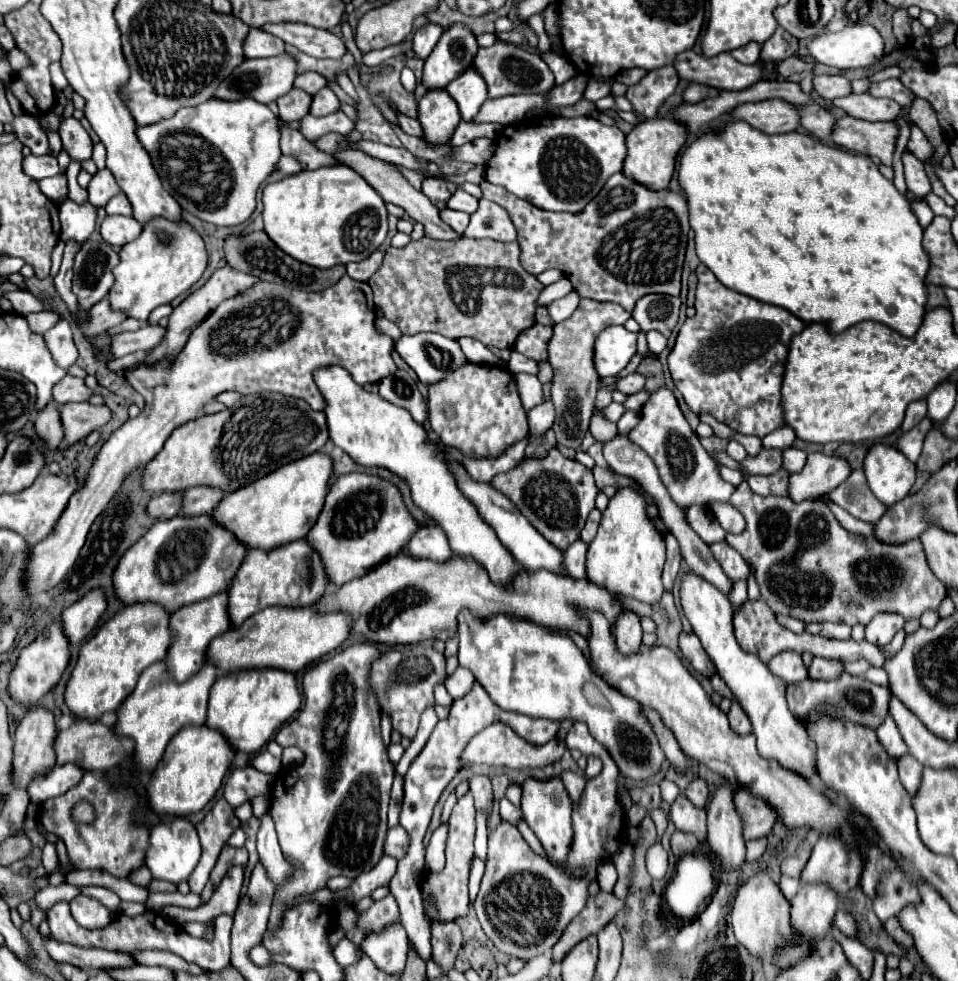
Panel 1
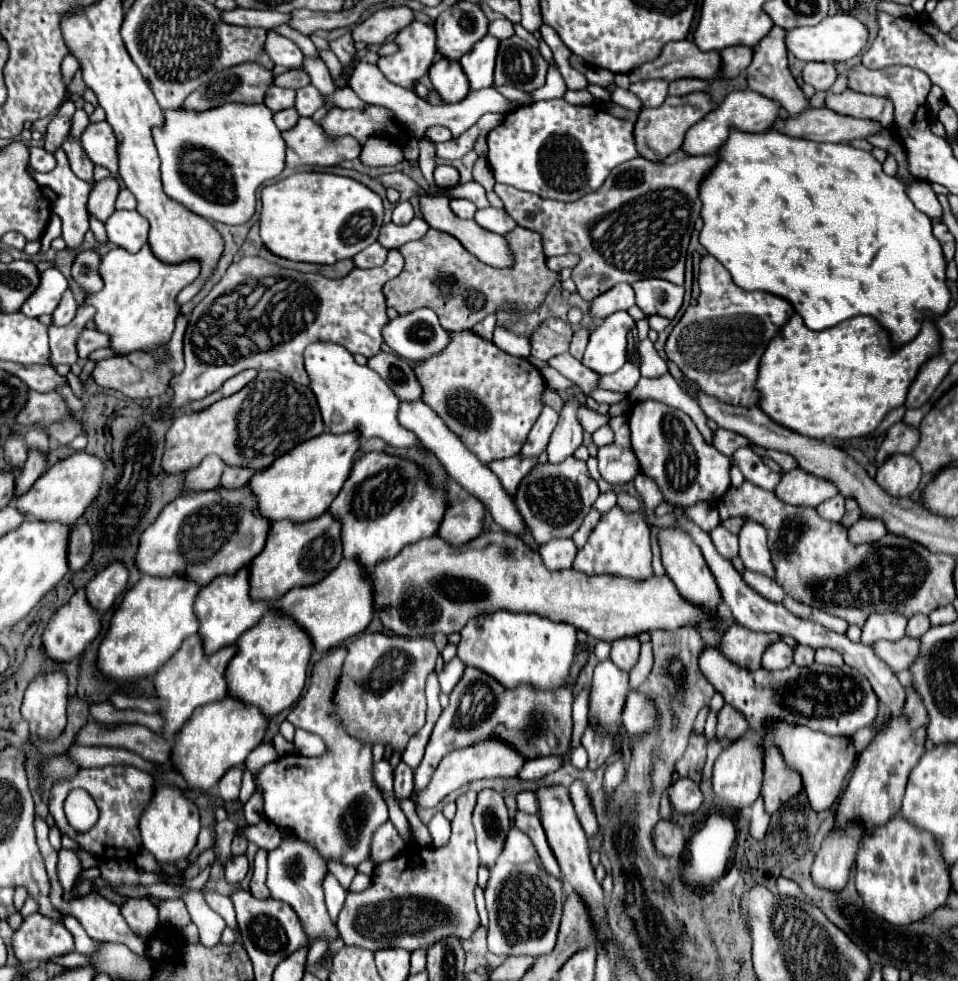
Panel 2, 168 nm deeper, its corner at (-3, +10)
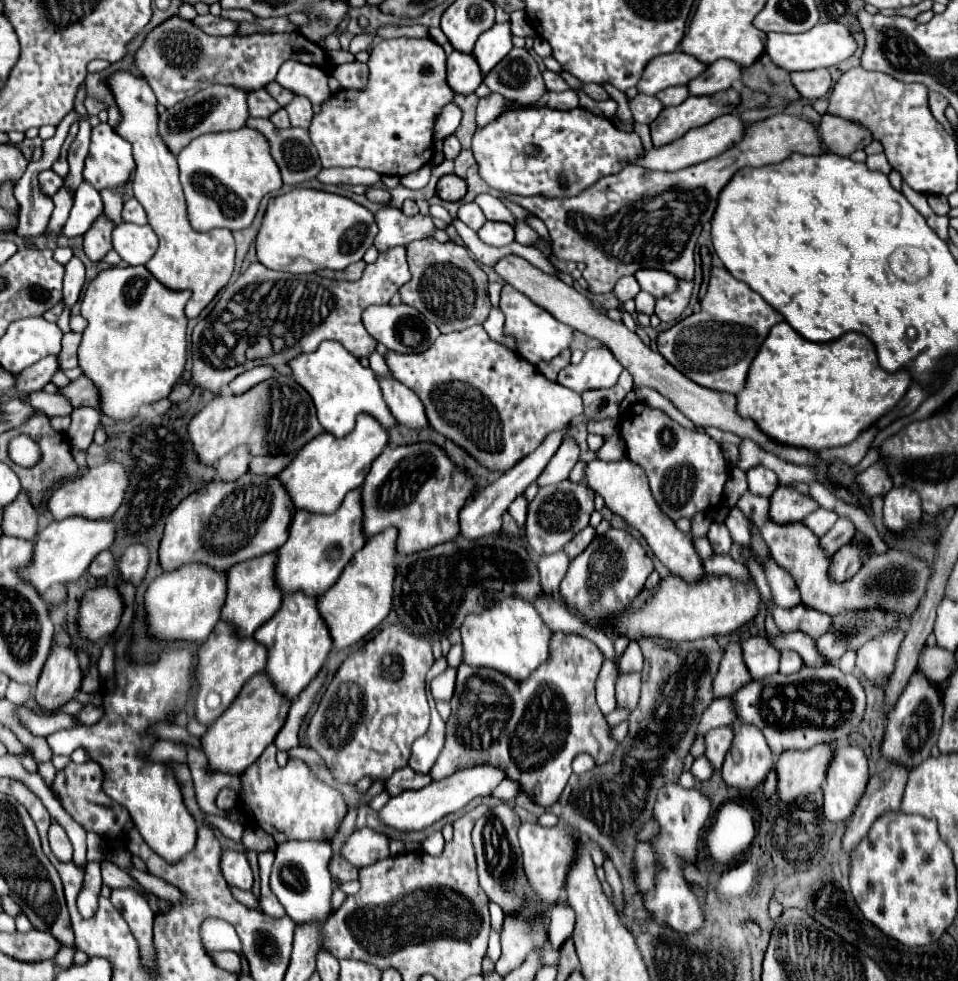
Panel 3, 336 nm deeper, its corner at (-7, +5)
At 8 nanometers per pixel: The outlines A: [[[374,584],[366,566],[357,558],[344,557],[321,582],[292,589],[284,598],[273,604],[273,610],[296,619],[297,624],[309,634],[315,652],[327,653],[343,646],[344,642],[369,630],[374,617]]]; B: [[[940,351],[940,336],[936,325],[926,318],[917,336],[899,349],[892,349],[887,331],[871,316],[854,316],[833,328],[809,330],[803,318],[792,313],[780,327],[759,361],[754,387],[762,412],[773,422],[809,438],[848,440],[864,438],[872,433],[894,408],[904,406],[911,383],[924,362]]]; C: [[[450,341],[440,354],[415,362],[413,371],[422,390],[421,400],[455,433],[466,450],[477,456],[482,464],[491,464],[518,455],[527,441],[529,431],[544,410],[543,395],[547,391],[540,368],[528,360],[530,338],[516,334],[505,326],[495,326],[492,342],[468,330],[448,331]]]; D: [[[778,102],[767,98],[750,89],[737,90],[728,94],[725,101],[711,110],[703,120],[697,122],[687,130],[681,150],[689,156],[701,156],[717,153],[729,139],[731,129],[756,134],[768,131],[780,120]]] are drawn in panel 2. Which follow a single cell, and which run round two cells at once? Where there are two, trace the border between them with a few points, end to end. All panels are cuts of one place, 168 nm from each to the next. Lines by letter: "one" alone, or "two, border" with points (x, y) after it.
A: one
B: one
C: two, border (492, 343), (508, 353), (527, 358)
D: one

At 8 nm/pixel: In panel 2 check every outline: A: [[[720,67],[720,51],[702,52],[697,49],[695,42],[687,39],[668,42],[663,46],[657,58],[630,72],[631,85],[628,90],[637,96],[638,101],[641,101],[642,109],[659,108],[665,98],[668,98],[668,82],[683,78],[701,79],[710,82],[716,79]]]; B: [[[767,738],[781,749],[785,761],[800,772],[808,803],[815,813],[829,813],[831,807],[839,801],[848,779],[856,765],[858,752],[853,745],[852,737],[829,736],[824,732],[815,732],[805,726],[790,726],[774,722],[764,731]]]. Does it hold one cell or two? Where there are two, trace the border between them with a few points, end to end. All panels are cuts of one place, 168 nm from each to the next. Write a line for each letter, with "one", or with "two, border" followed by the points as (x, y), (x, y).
A: two, border (631, 83), (644, 79), (663, 79), (667, 83)
B: one

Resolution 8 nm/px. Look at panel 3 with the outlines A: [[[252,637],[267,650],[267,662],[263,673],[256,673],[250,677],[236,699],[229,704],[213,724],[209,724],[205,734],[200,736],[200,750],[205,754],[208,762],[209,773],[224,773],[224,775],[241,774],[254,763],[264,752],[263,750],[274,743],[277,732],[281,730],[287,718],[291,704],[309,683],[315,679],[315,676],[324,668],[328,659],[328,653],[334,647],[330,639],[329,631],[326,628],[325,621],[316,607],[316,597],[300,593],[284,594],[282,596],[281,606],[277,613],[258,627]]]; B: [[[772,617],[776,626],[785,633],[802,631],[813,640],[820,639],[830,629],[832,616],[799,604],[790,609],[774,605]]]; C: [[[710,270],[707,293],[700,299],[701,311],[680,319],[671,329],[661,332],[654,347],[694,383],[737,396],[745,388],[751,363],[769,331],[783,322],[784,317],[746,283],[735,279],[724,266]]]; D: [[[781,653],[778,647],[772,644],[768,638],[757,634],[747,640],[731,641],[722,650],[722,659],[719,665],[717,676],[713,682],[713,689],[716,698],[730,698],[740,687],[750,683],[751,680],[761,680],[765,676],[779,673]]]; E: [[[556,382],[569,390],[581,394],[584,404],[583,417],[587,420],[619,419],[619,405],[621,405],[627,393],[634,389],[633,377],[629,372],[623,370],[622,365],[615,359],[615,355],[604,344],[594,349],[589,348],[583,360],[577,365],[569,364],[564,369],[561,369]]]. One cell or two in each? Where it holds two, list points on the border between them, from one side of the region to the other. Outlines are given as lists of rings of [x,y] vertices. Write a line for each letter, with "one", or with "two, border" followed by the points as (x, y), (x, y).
A: two, border (262, 673), (275, 688), (291, 702)
B: one
C: one
D: two, border (741, 641), (741, 657), (752, 679)
E: two, border (624, 370), (611, 386), (599, 389), (586, 389), (579, 393)

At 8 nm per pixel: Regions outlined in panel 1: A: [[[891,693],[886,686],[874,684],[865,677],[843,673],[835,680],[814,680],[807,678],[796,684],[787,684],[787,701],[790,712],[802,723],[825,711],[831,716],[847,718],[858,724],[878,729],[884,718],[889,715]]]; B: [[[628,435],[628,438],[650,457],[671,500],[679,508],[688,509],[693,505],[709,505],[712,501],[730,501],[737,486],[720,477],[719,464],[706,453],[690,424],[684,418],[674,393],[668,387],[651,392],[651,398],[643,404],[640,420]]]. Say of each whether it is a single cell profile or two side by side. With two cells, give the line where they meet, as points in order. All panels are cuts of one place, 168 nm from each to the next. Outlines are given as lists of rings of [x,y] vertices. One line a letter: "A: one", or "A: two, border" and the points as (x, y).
A: one
B: one

